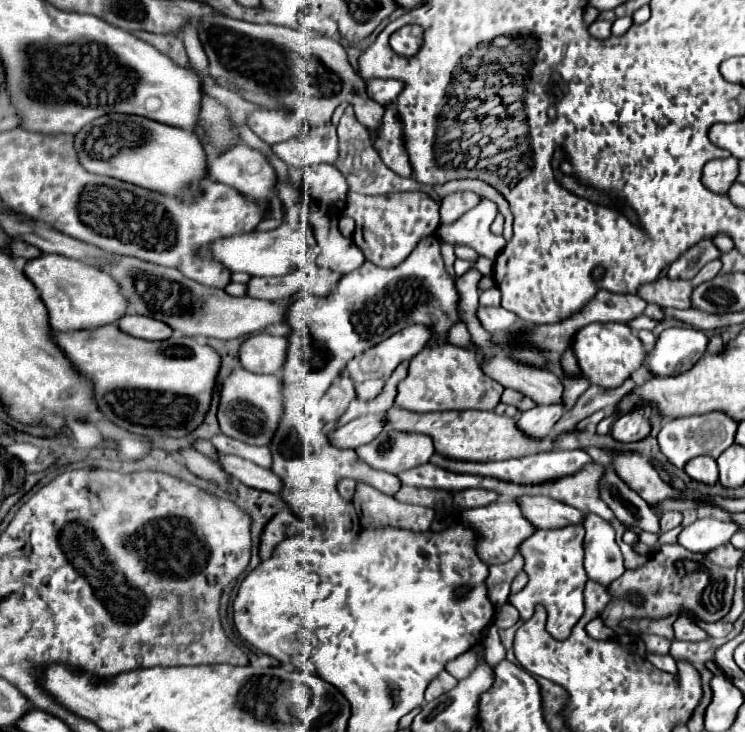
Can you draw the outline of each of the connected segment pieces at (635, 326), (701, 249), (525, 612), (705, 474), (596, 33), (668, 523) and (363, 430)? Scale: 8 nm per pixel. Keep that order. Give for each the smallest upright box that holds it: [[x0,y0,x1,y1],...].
[[627,317,657,331],[667,239,721,279],[509,525,587,639],[685,455,717,483],[589,19,611,40],[661,511,683,533],[327,415,383,449]]

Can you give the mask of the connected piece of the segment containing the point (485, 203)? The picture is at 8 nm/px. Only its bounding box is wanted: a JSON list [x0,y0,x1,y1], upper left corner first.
[451,199,505,259]

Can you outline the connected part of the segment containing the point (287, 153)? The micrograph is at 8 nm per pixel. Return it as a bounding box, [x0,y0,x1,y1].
[271,125,339,169]

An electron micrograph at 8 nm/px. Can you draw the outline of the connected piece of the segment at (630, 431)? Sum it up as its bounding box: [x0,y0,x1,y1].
[613,405,651,443]

